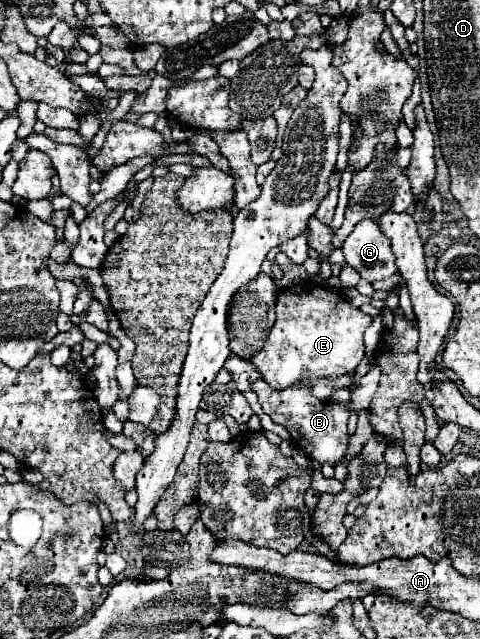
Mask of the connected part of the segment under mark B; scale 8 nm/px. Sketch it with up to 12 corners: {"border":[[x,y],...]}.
{"border":[[311,385],[251,389],[263,411],[321,465],[349,445],[343,405],[319,401]]}

